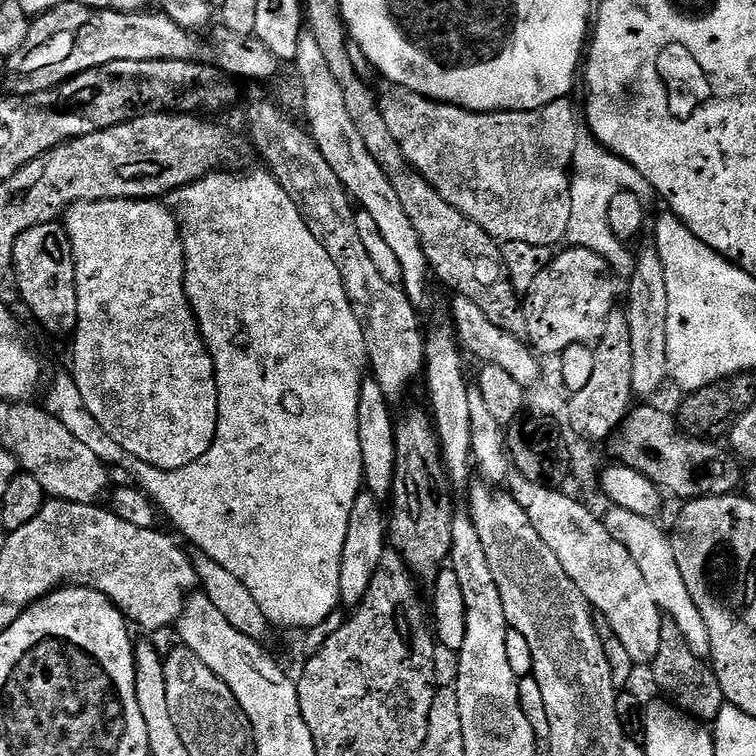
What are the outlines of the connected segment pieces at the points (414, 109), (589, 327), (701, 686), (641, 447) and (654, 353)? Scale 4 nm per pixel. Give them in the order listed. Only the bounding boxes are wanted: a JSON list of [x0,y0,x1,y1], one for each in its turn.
[[378,86,578,248],[523,247,616,357],[650,622,726,722],[610,402,742,502],[626,243,669,398]]

